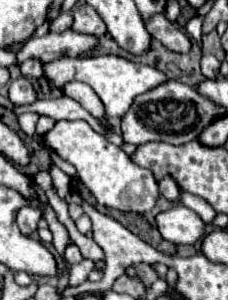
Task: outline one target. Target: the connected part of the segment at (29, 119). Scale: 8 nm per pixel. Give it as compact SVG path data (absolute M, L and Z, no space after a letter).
M32 112L18 116L20 128L26 132L26 136L34 136L34 132L36 132L36 120L38 120L38 114L32 114Z

